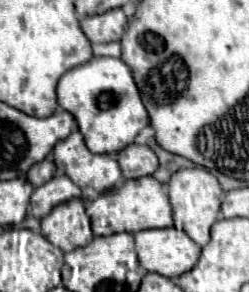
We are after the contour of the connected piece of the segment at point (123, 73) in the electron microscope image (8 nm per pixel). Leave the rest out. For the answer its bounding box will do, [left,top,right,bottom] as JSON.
[57,57,149,153]

